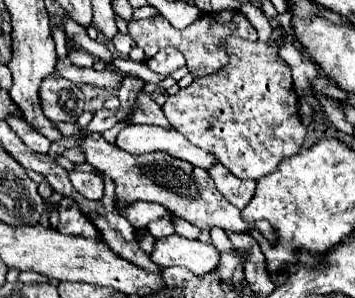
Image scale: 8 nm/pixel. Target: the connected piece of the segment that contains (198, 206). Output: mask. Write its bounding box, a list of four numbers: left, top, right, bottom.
[80,132,278,242]

